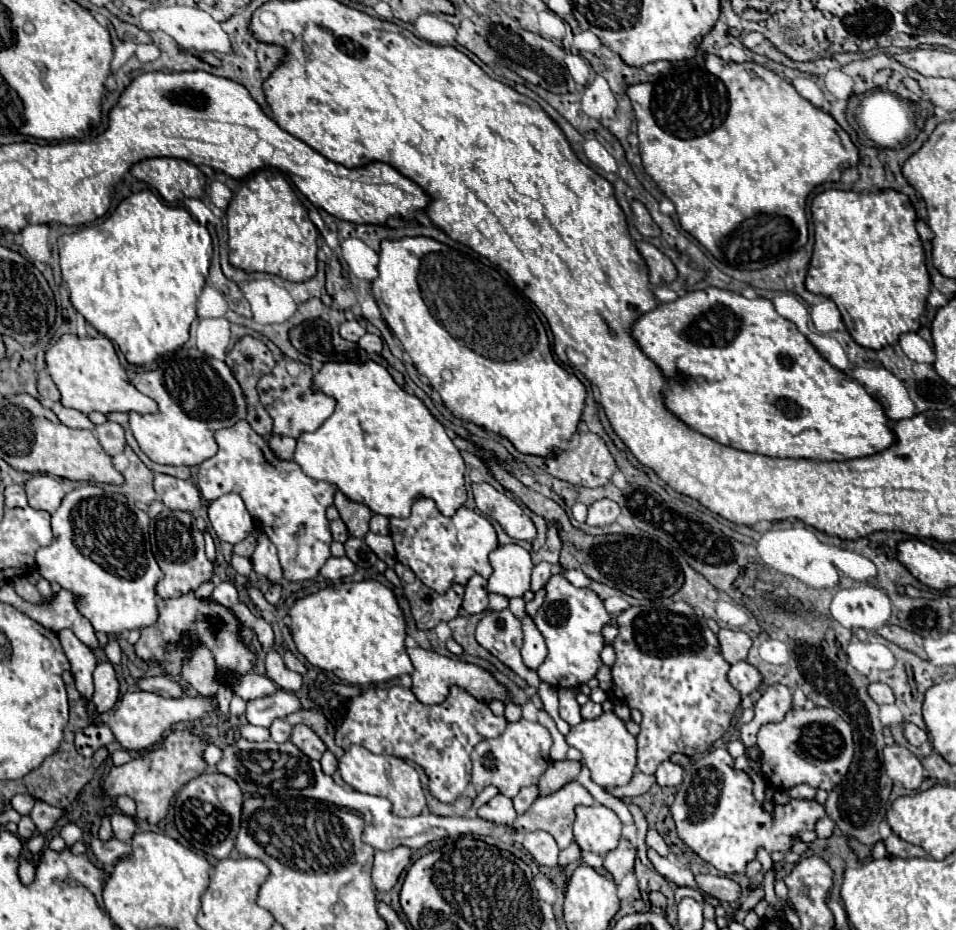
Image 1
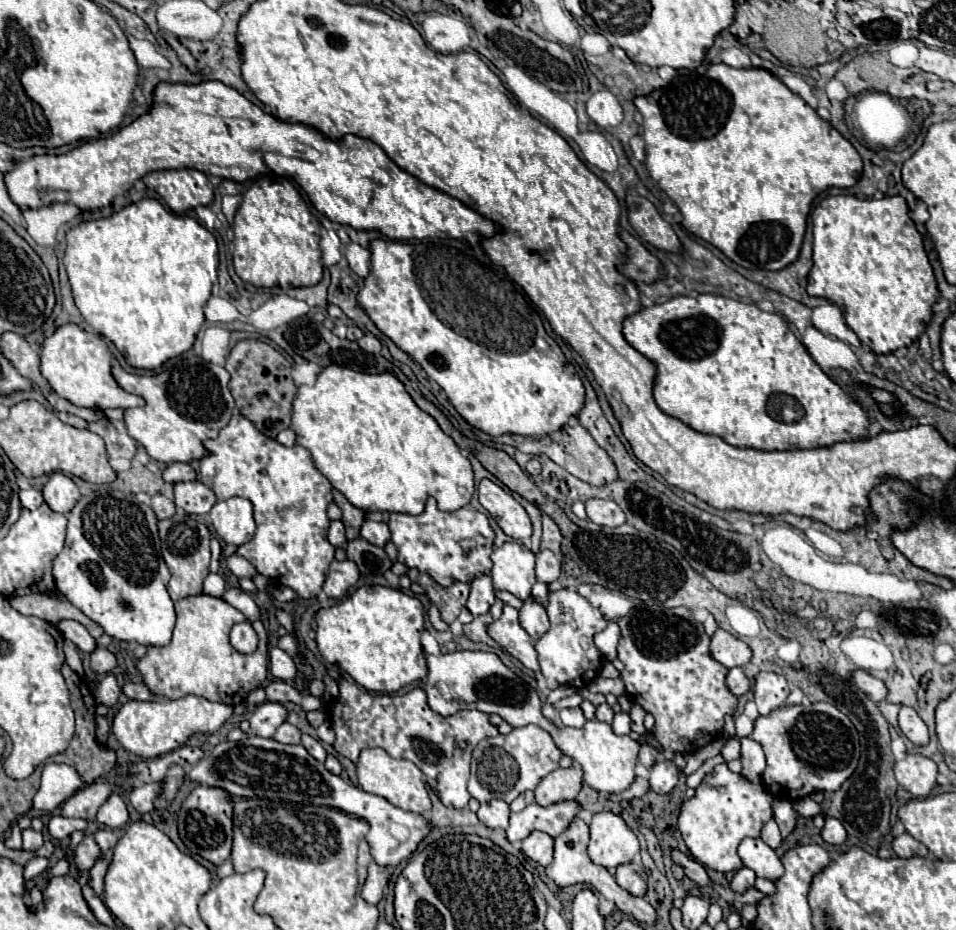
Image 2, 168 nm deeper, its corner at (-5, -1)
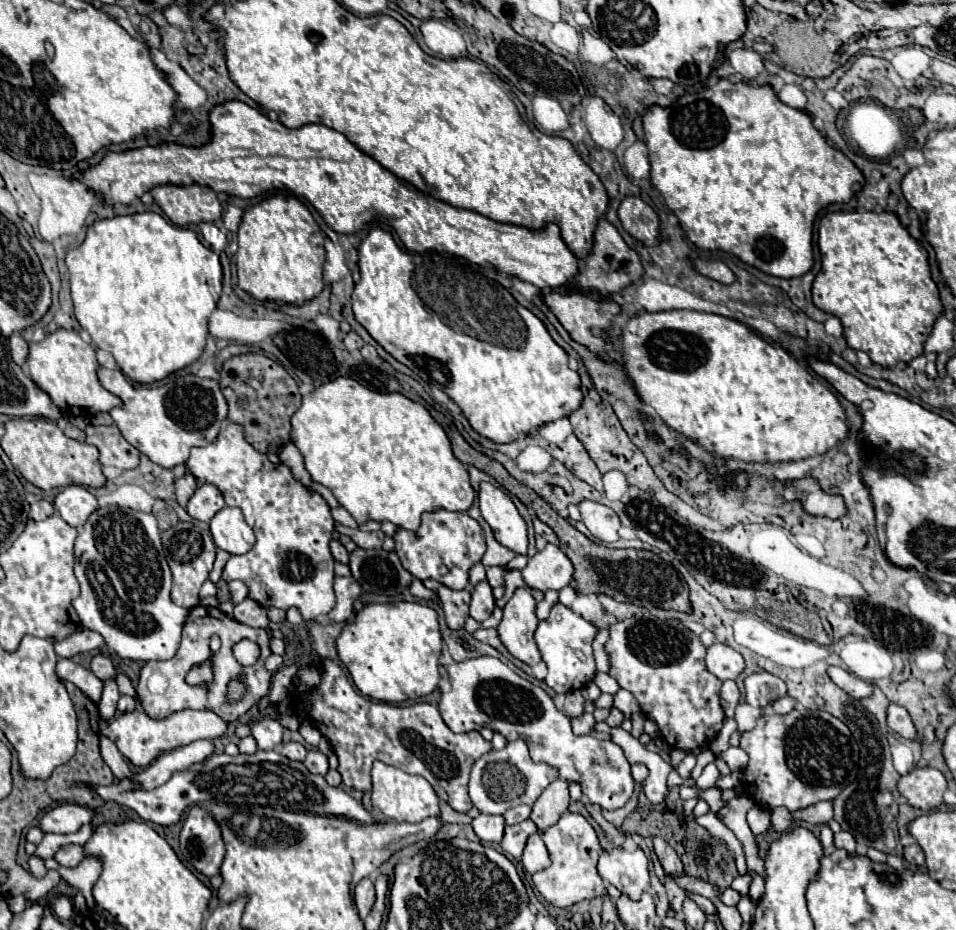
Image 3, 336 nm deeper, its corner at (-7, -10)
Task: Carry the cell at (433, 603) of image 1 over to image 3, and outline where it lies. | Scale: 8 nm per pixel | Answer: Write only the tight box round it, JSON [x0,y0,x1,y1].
[438,587,470,629]

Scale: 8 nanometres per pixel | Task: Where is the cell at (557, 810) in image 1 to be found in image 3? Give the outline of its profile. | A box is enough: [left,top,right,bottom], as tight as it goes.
[500,819,540,861]

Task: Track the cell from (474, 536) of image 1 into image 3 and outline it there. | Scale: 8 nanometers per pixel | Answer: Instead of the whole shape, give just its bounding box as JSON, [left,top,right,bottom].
[394,509,486,589]

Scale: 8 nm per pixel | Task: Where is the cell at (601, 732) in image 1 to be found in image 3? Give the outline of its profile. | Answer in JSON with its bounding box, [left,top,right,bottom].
[440,657,634,809]

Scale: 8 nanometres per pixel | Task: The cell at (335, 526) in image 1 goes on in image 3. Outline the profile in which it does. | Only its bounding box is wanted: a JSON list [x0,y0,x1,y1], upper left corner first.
[330,541,348,563]

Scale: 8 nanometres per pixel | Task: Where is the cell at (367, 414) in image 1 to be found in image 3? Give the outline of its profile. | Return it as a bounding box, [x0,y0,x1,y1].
[292,377,474,529]

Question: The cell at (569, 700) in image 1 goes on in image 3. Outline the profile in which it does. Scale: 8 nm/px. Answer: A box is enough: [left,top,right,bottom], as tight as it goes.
[572,713,594,735]

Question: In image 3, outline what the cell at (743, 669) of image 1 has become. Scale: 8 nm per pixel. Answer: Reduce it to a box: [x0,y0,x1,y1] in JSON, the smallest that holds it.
[718,681,740,717]

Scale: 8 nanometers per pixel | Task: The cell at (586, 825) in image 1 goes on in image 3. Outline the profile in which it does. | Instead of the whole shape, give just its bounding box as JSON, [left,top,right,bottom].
[598,849,650,901]

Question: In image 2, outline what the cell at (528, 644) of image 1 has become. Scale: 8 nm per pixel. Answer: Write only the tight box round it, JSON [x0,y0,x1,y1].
[518,598,548,642]

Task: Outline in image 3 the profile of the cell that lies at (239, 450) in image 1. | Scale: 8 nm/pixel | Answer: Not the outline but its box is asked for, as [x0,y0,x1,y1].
[186,423,336,621]

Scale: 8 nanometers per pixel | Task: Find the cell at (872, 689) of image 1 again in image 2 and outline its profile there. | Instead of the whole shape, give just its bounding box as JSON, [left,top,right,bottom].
[852,670,888,702]

